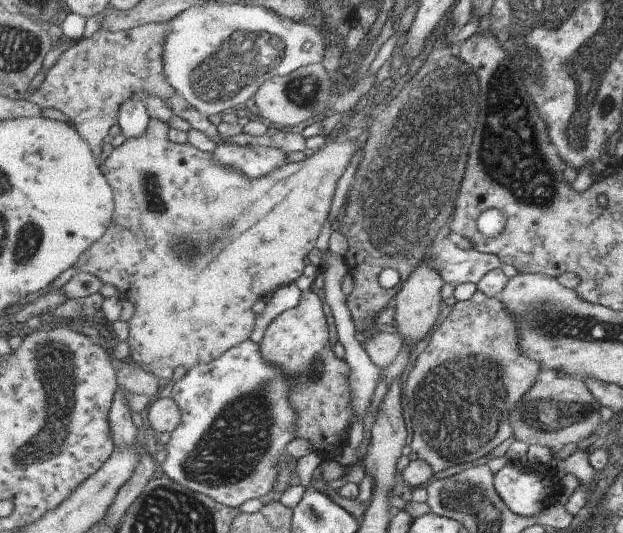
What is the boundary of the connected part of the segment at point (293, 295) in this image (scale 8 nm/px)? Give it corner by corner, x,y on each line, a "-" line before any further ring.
296,283
282,286
280,290
276,290
264,311
261,314
256,314
256,330
252,332
250,340
261,344
271,322
274,322
287,310
296,308
300,304
302,295
303,291
296,286

